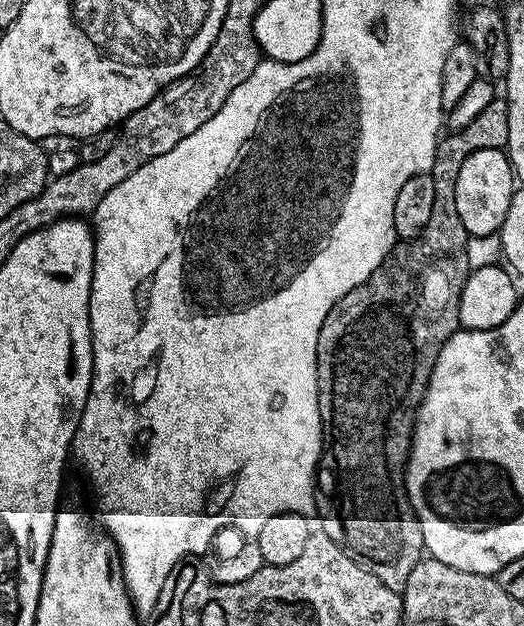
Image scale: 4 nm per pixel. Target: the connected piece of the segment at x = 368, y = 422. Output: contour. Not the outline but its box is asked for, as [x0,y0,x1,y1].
[314,99,508,593]

